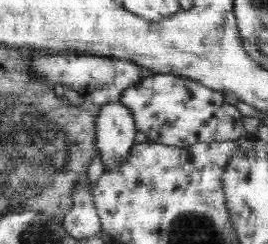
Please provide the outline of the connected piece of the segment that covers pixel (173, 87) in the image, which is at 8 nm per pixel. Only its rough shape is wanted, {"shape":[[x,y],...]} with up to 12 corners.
{"shape":[[148,75],[120,102],[151,142],[189,147],[246,135],[226,92]]}

